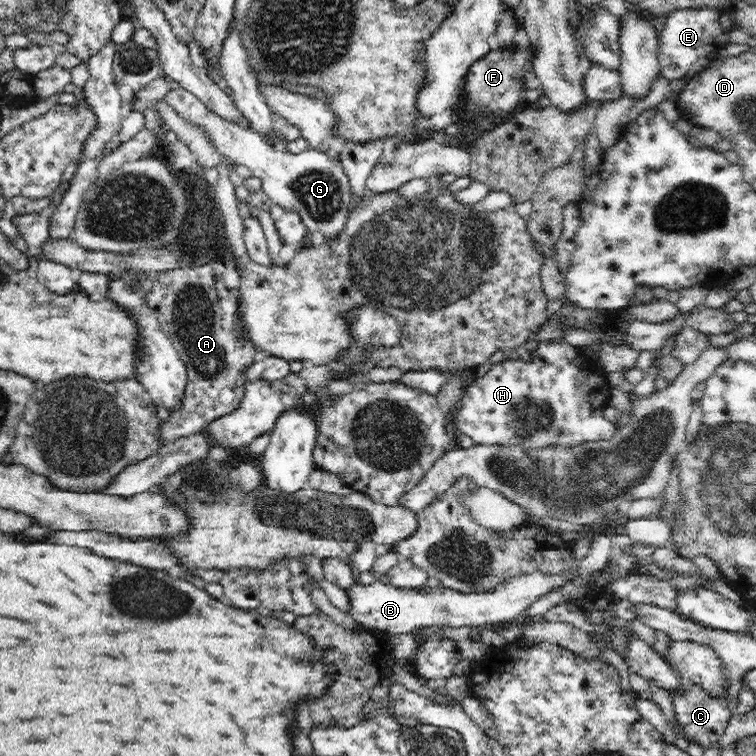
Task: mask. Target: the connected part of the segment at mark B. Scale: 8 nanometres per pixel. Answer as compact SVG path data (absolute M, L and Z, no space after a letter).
M576 571L571 574L571 572L562 572L562 573L542 573L542 572L534 572L528 574L526 576L516 576L504 582L504 584L500 584L498 587L495 588L494 591L488 591L483 593L461 593L458 591L454 591L451 588L445 588L441 584L432 583L428 586L423 586L422 588L404 588L404 587L397 587L396 585L391 584L382 584L382 582L375 582L374 584L368 585L358 585L358 586L350 586L348 590L345 590L349 597L349 601L351 603L351 609L346 611L354 620L356 620L359 626L363 626L365 629L371 629L374 632L379 632L380 634L384 634L386 636L391 636L395 634L410 634L410 632L415 632L416 630L420 630L420 628L430 627L430 626L438 626L438 627L452 627L452 628L460 628L460 626L469 626L469 627L479 627L484 628L486 626L493 626L494 628L500 628L501 626L508 626L518 620L522 621L524 617L524 610L532 604L532 602L536 602L540 596L549 595L550 593L557 591L558 588L566 587L576 576Z

